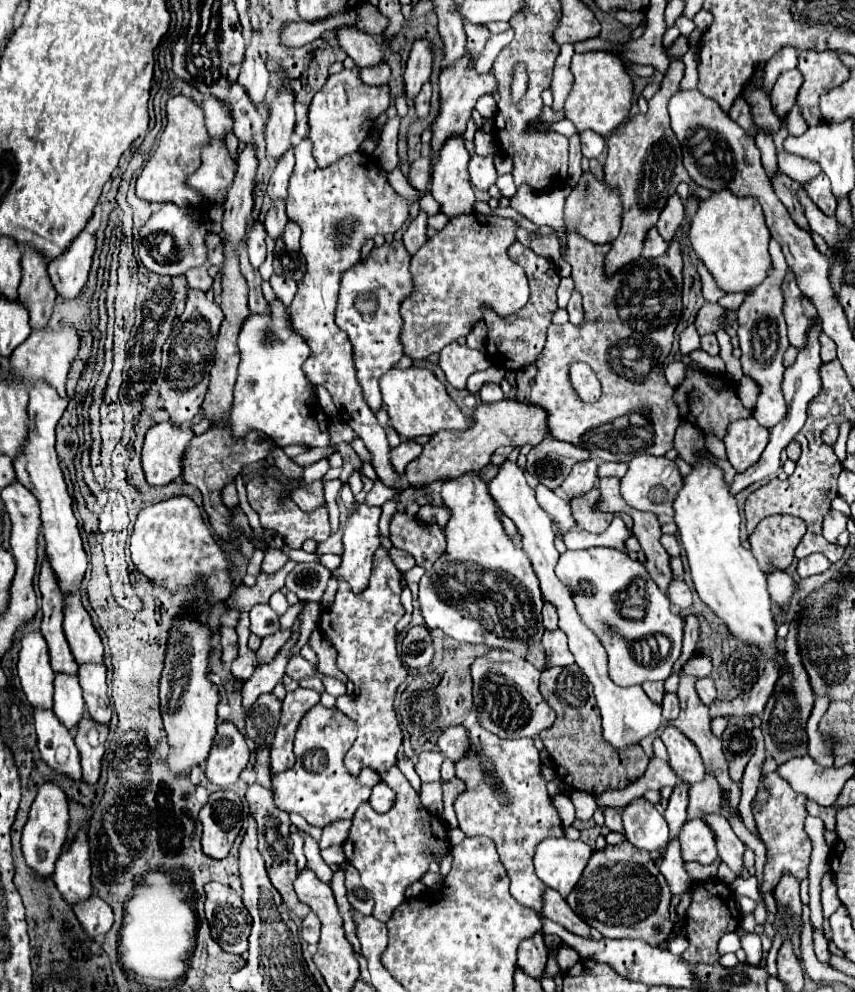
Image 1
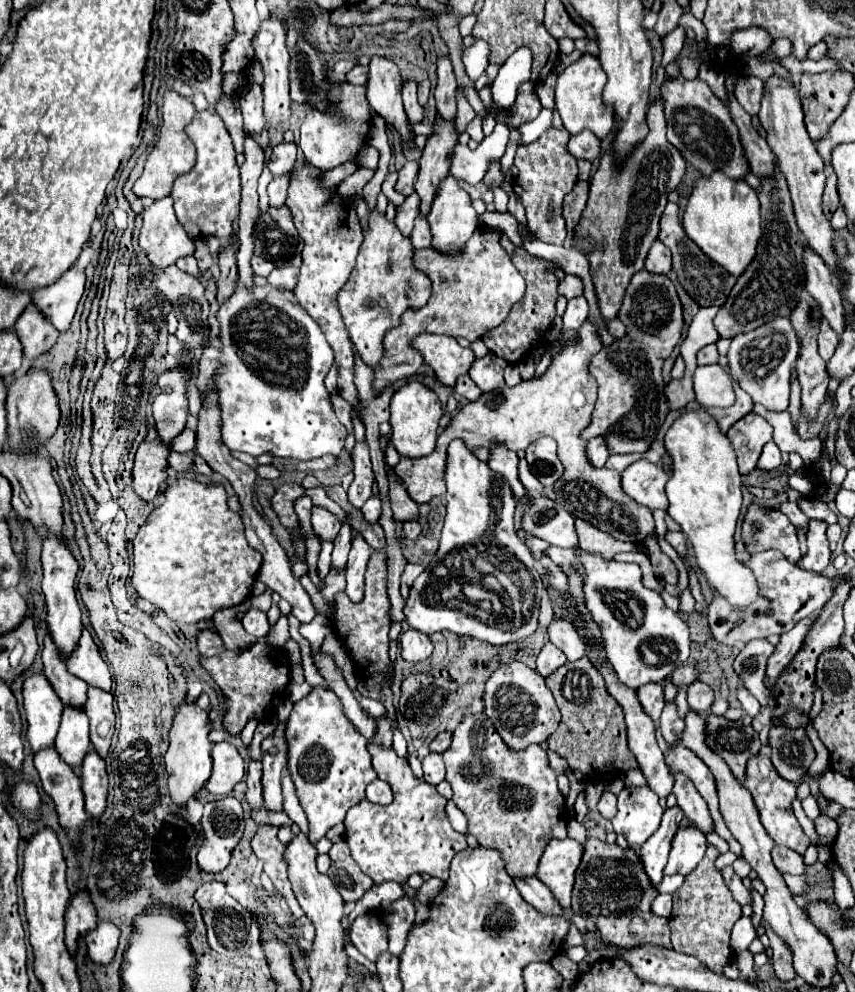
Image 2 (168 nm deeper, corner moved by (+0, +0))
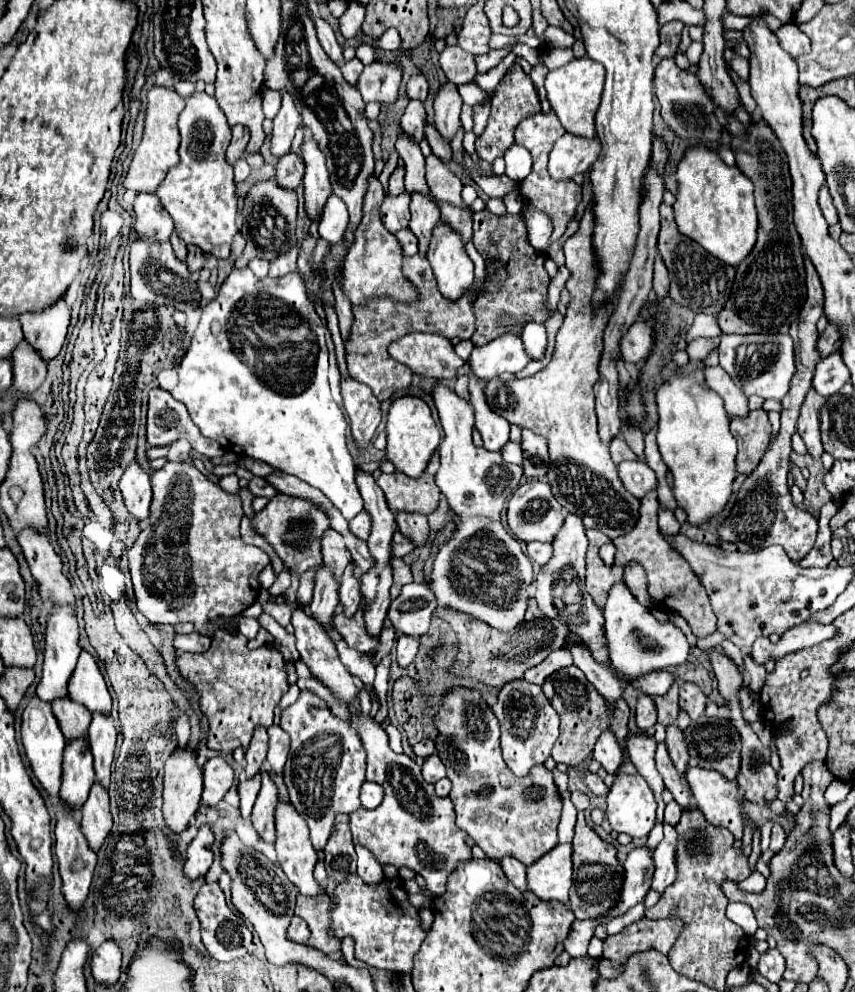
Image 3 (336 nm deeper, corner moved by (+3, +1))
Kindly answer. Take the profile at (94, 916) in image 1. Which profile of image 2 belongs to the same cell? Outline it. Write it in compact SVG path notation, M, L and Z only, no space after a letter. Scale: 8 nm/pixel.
M103 921L97 925L95 931L91 931L85 937L87 949L89 949L89 957L93 959L93 963L97 965L109 965L115 957L117 951L117 941L119 941L119 929L109 923Z

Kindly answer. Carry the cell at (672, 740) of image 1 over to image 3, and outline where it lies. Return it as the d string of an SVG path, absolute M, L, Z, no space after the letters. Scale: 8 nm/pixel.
M688 766L686 782L694 794L698 810L706 816L712 826L722 826L734 834L736 840L742 838L742 792L740 788L722 778L714 770L704 770L700 766Z

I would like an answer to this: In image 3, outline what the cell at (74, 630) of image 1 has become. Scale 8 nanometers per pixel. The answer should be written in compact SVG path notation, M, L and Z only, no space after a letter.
M82 650L78 658L78 666L70 676L68 694L72 700L84 704L90 712L104 712L108 714L112 708L112 698L106 688L104 676L96 664L96 660Z

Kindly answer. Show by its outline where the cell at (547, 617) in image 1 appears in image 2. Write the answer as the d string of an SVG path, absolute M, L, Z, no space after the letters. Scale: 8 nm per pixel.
M565 619L551 621L549 637L551 637L551 643L567 655L567 661L577 661L585 657L585 647L581 647L581 639L577 639L577 631L573 631L565 623Z

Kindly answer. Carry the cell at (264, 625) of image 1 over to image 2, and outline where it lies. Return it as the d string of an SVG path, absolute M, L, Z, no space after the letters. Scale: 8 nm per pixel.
M249 609L247 615L243 617L243 627L249 635L253 637L265 637L269 633L269 623L267 623L267 615L263 611L257 609Z

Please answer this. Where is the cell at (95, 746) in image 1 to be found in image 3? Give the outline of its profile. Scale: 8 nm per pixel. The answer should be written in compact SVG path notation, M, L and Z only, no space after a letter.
M94 782L94 788L90 788L90 794L82 806L80 824L90 848L96 852L112 830L112 814L108 810L108 790L98 782Z

